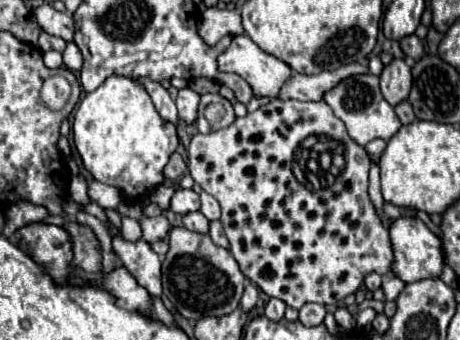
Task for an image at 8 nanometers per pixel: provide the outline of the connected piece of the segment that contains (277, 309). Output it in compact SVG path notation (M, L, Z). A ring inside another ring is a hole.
M271 297L271 299L267 301L267 305L265 305L265 315L267 315L269 319L273 319L273 321L277 321L277 319L283 319L285 307L287 307L287 305L285 305L281 299L275 299L275 297Z

